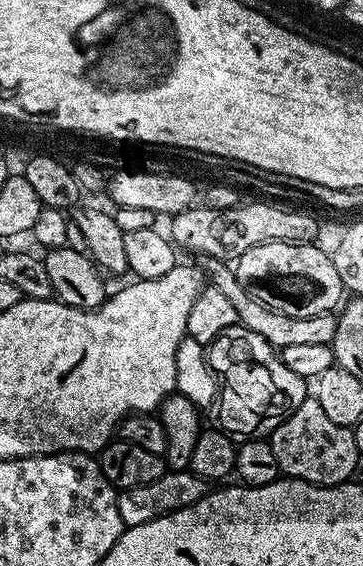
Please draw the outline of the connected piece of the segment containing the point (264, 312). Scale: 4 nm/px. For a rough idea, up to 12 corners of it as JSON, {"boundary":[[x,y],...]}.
{"boundary":[[208,258],[210,285],[231,301],[238,325],[276,351],[329,344],[334,313],[285,316],[237,280],[222,258]]}

